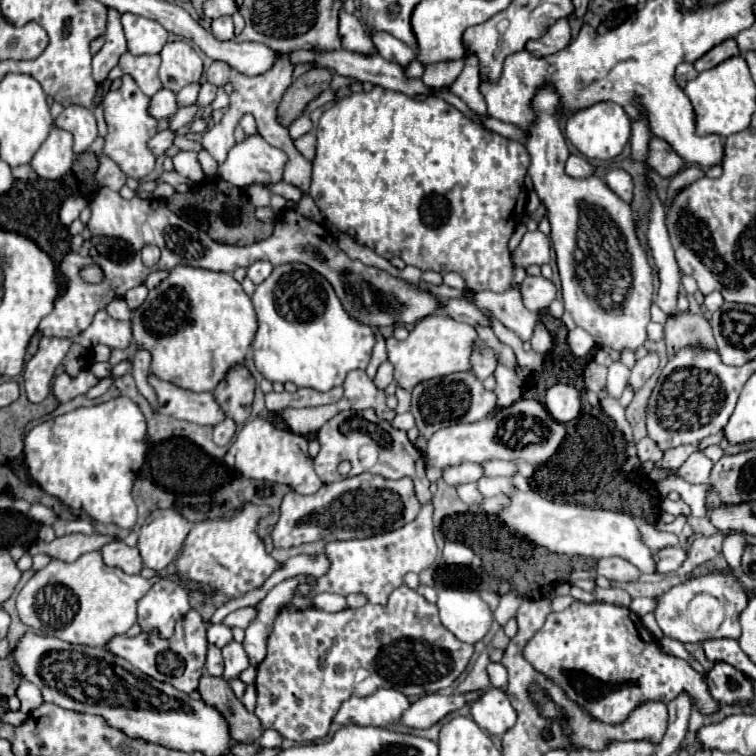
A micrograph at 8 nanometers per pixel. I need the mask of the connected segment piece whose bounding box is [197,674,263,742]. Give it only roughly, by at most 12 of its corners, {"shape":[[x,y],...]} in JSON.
{"shape":[[203,674],[197,690],[229,724],[233,740],[257,742],[263,726],[223,678]]}

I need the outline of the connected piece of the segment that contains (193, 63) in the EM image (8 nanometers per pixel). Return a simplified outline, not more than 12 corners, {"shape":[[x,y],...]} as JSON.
{"shape":[[167,42],[161,50],[163,88],[179,92],[203,76],[191,44]]}

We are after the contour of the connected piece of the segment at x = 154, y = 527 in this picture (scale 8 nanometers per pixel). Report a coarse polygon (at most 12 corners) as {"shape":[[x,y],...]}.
{"shape":[[155,510],[139,530],[143,564],[163,570],[181,552],[191,524]]}

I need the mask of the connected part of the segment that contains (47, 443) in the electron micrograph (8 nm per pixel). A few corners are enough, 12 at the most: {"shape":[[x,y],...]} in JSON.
{"shape":[[131,398],[25,434],[29,476],[133,528],[147,424]]}

